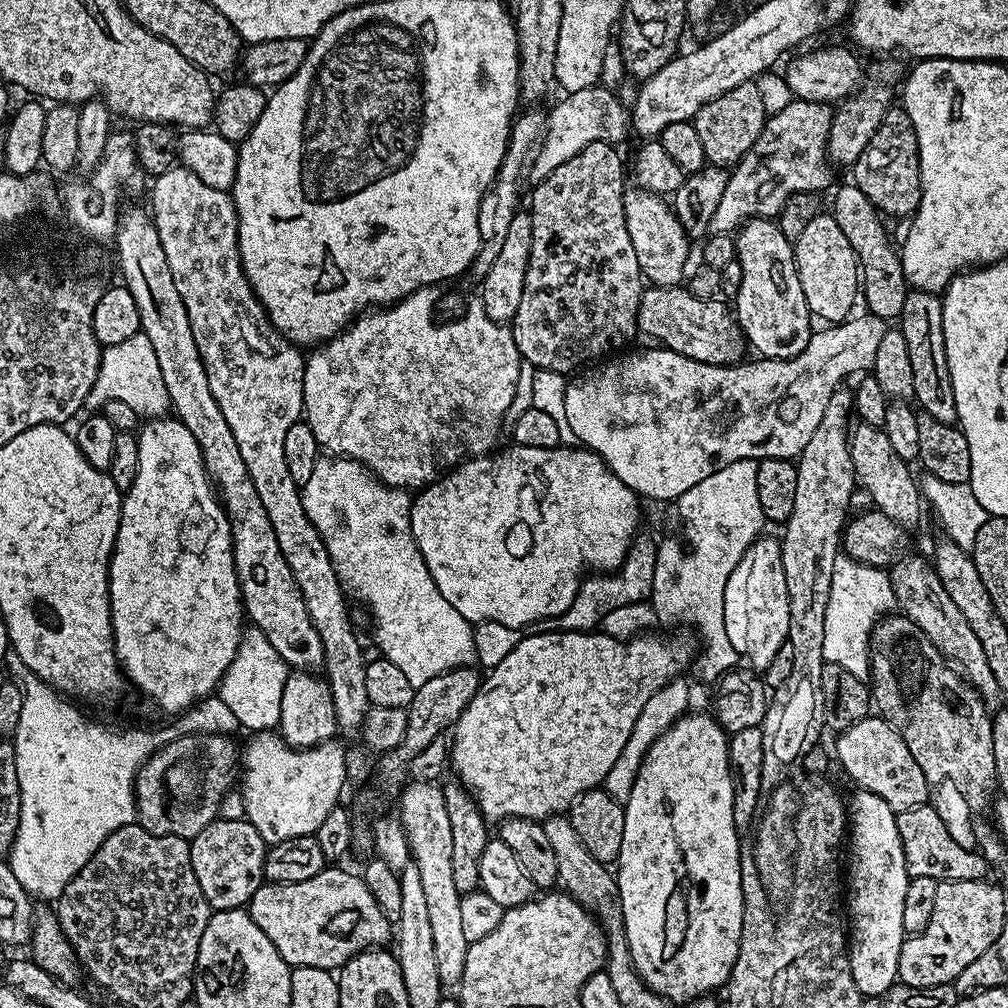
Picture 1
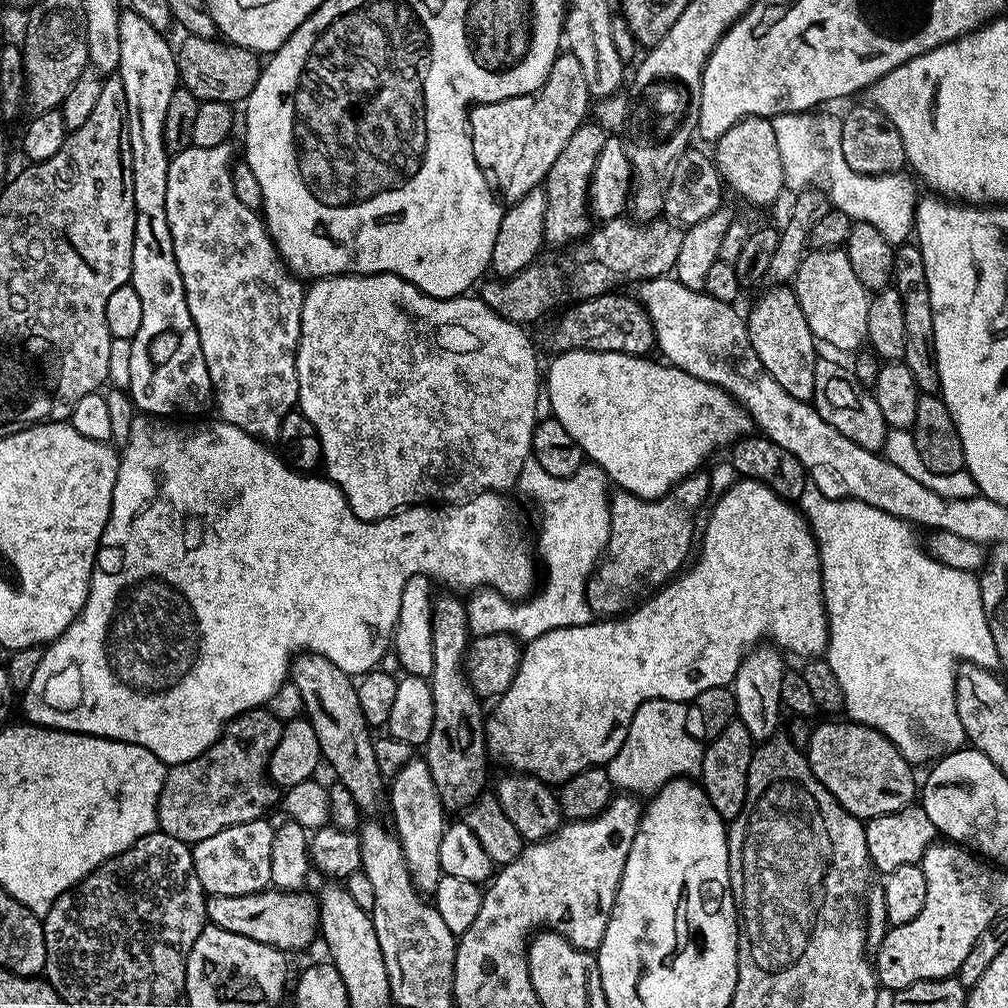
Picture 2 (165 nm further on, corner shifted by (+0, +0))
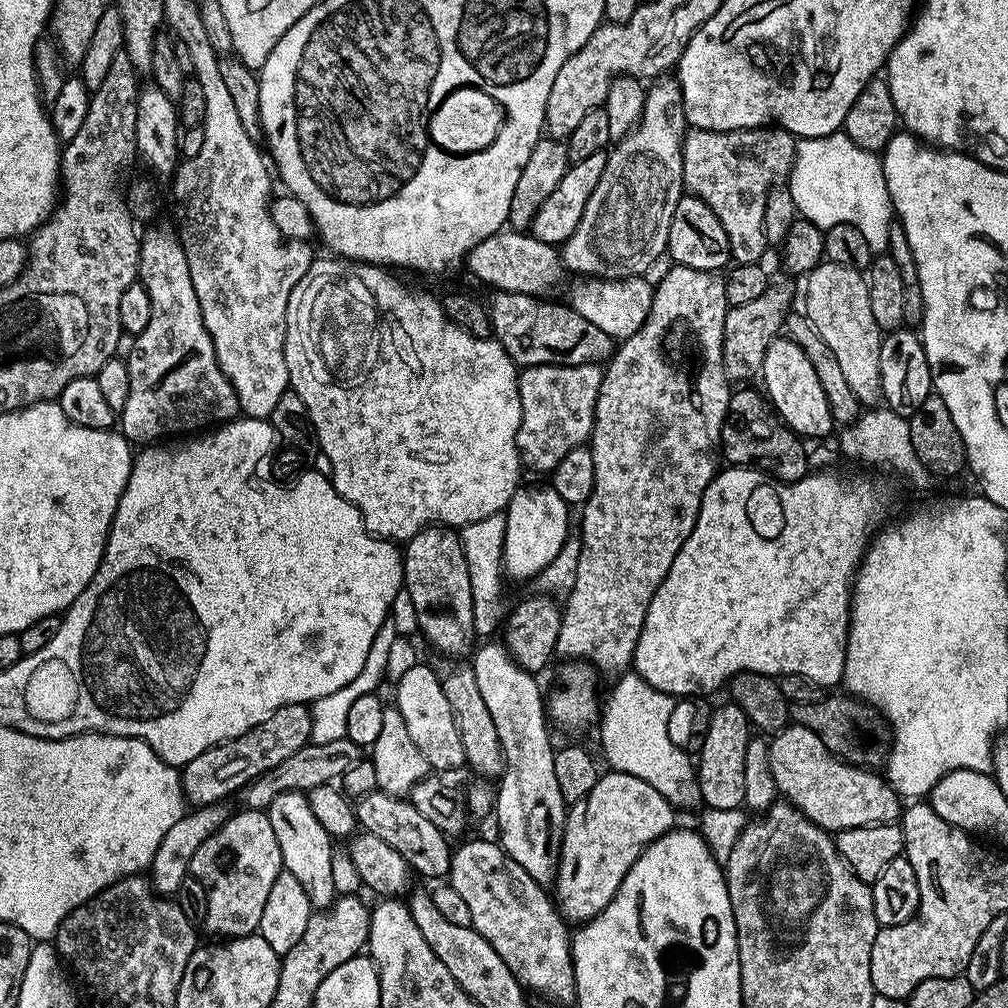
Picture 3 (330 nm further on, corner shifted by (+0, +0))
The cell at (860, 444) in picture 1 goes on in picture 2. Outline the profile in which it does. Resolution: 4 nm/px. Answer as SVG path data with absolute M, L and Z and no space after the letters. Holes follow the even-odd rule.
M817 359L810 403L822 418L826 418L826 422L830 422L830 426L834 426L834 430L838 430L838 434L846 434L850 442L858 442L858 446L871 452L883 449L890 429L882 418L882 410L878 410L875 395L856 380L851 367L843 368L836 360Z

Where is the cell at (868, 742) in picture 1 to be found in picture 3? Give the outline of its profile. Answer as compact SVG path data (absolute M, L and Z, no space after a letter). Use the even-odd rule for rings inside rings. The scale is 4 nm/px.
M792 722L787 728L775 733L768 745L770 750L770 766L774 770L776 791L787 803L793 804L806 818L814 821L819 828L827 828L835 834L847 828L857 828L867 824L883 824L892 822L901 815L902 800L896 795L891 784L879 771L858 768L855 764L847 764L839 756L834 755L814 734L814 730L804 728L801 724Z

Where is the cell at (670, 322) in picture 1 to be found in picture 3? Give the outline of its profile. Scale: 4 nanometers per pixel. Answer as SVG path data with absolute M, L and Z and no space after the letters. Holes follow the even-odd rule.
M499 290L491 293L492 297L486 300L488 321L491 324L491 335L500 341L500 345L510 354L510 358L517 366L533 368L547 364L594 364L604 362L611 357L614 351L614 341L610 334L602 334L594 322L582 318L567 303L555 304L552 298L537 298L527 296L521 292L502 292Z

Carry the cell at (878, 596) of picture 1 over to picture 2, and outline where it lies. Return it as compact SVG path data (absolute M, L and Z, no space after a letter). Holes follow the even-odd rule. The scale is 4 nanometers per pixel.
M810 482L806 486L806 490L802 490L798 501L798 507L812 527L812 533L820 551L820 573L822 574L822 586L824 587L824 605L828 615L826 659L830 670L834 670L834 674L838 677L838 684L842 686L844 694L843 711L848 712L847 719L851 723L864 724L867 728L878 730L907 758L909 764L919 766L919 764L925 763L924 765L927 765L929 762L935 761L945 750L955 750L965 747L966 744L964 727L958 718L958 706L956 705L958 665L961 662L971 662L980 668L989 670L1000 668L998 650L994 646L994 634L990 634L990 626L982 606L980 582L973 573L954 570L929 556L921 537L920 540L916 537L917 529L907 520L899 520L894 514L886 514L886 510L878 510L878 506L870 506L861 500L843 499L831 500L830 497L824 496L823 490L816 485L816 482Z

